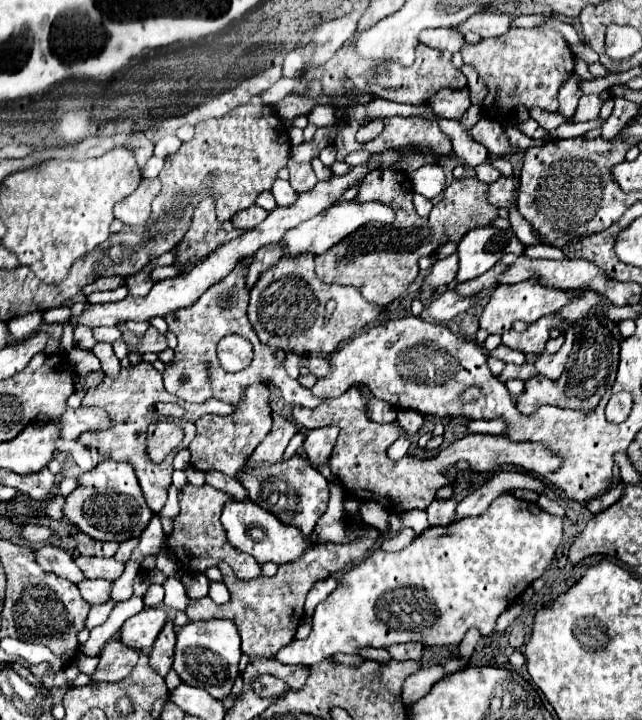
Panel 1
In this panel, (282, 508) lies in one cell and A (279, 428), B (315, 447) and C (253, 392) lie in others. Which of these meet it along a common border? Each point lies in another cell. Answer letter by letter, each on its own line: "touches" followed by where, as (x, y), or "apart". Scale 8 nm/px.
A: touches (263, 462)
B: touches (307, 460)
C: touches (241, 468)

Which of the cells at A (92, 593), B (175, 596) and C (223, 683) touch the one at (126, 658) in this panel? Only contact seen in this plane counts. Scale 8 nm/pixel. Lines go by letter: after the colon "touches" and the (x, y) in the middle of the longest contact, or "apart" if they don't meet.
A: apart
B: apart
C: apart

